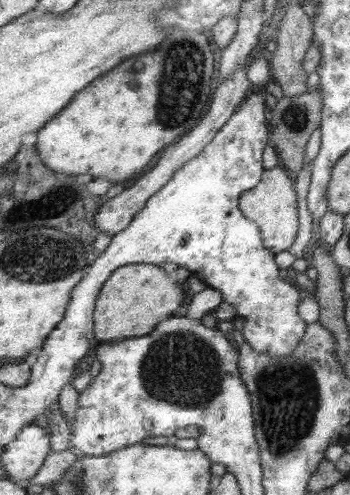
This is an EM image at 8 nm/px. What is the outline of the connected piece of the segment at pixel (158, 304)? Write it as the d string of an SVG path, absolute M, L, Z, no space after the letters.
M133 264L117 268L108 282L102 287L98 306L95 310L95 338L102 343L110 343L112 340L126 340L128 338L138 338L150 334L162 320L168 316L173 316L175 310L182 306L184 300L184 290L180 284L174 284L170 280L171 275L162 269L162 266L149 264Z

